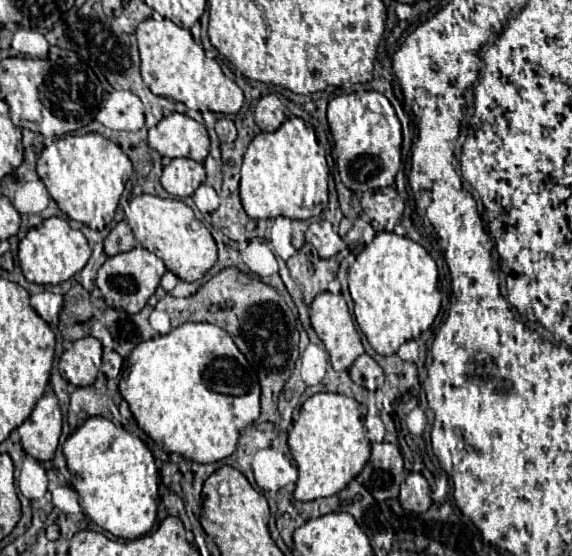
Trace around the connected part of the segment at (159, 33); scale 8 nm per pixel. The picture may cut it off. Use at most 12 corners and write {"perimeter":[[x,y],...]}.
{"perimeter":[[186,28],[136,29],[142,80],[192,110],[236,114],[244,94]]}

